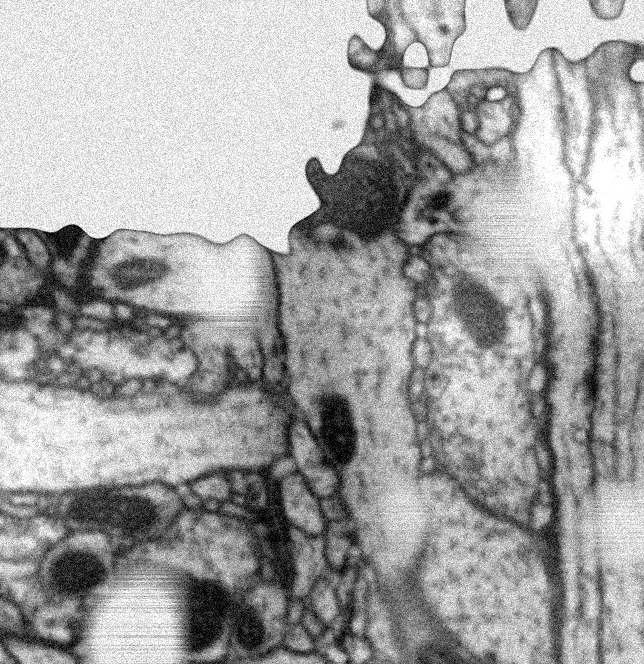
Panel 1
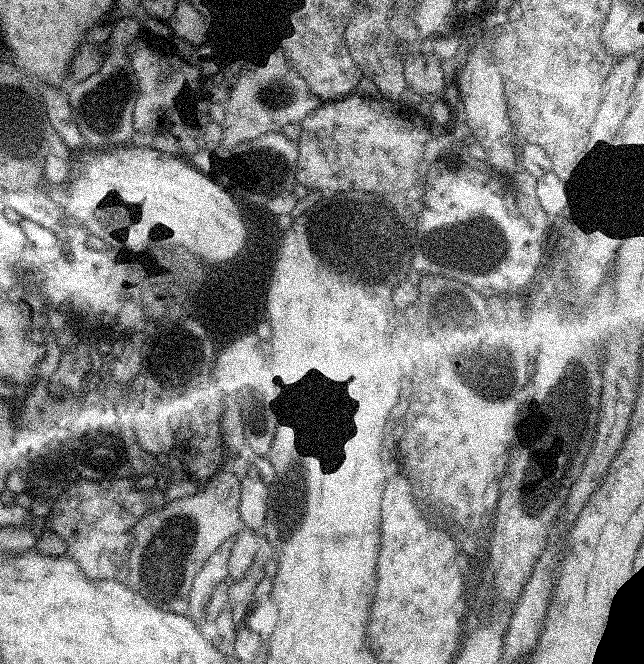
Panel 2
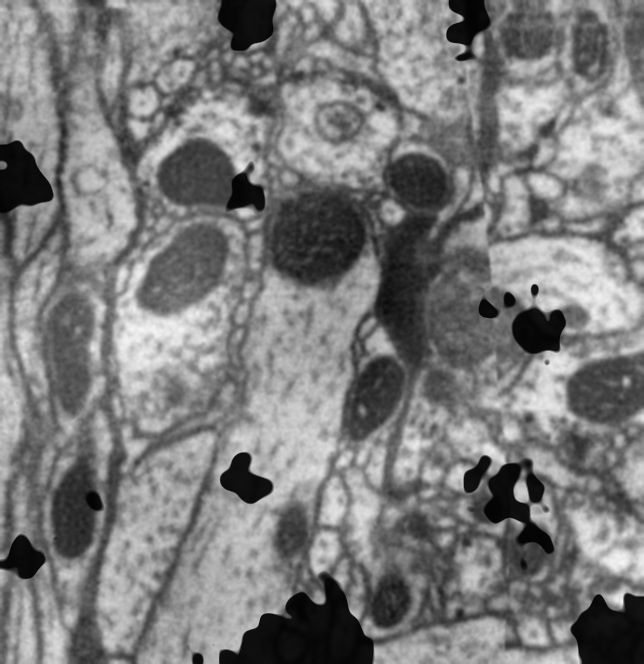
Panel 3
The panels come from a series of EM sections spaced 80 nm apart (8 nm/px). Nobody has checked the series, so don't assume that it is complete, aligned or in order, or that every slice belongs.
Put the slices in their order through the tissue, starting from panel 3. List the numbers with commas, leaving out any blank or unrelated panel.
3, 2, 1

